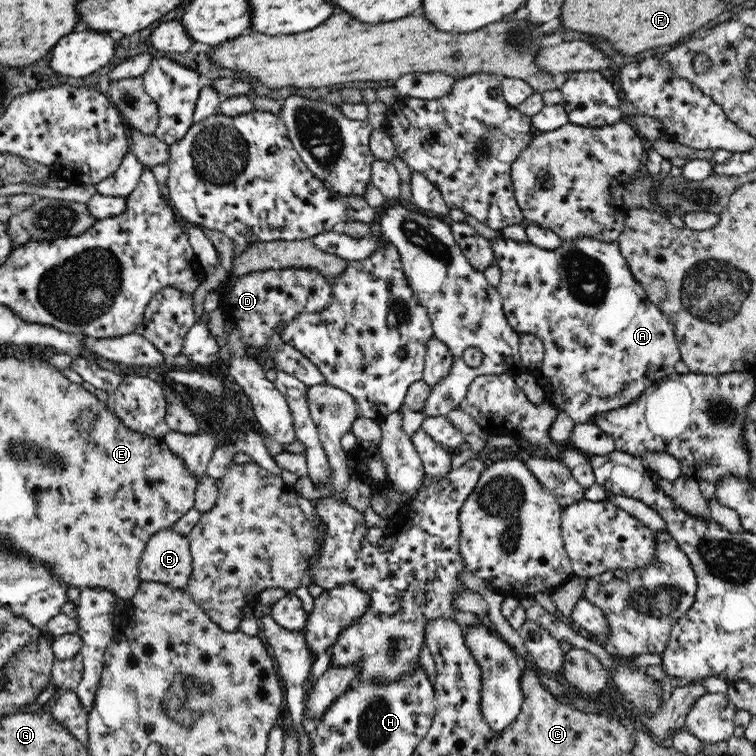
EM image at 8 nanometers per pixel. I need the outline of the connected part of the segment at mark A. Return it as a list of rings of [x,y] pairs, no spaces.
[[[502,237],[492,240],[491,246],[496,257],[496,264],[501,272],[500,283],[497,291],[503,300],[503,309],[509,325],[518,334],[531,334],[539,338],[544,345],[544,361],[538,370],[540,381],[547,389],[545,402],[551,404],[558,411],[565,412],[575,424],[592,423],[600,414],[606,414],[618,407],[626,406],[642,394],[650,385],[658,382],[661,378],[673,375],[674,364],[680,362],[681,352],[674,334],[674,327],[666,320],[663,312],[648,300],[646,291],[640,283],[632,276],[626,259],[620,253],[618,242],[602,243],[593,238],[582,238],[582,240],[563,241],[560,249],[554,251],[543,250],[538,246],[518,243],[511,239]]]

